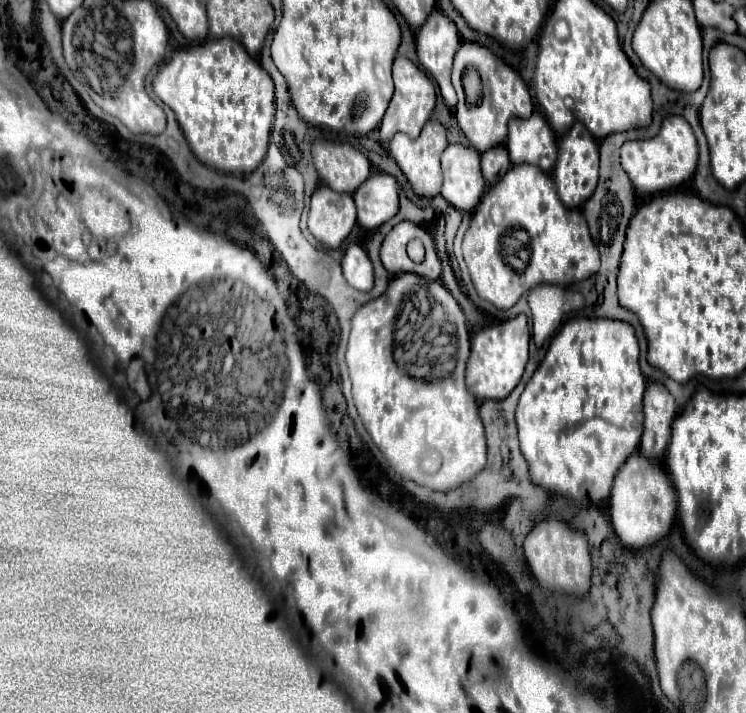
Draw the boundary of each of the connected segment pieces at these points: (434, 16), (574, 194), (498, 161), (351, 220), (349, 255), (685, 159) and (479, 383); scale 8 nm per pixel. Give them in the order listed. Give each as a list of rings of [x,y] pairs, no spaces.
[[[435,8],[417,32],[417,54],[423,70],[439,84],[441,96],[449,108],[455,108],[455,88],[451,84],[453,56],[459,48],[459,30],[455,22]]]
[[[575,124],[559,140],[559,156],[557,156],[557,164],[553,168],[553,180],[555,180],[557,194],[563,200],[563,204],[567,204],[567,208],[581,206],[583,200],[587,200],[591,196],[591,192],[595,190],[597,178],[599,178],[597,174],[599,174],[599,144],[591,136],[591,132],[587,132],[585,124]]]
[[[503,144],[489,148],[481,154],[481,168],[483,168],[483,176],[489,184],[495,184],[495,180],[499,180],[499,176],[503,176],[503,172],[507,172],[507,168],[511,166],[507,150]]]
[[[319,186],[311,196],[309,232],[327,248],[339,248],[357,222],[351,194],[339,194]]]
[[[351,242],[345,248],[343,260],[343,276],[355,290],[371,290],[373,288],[373,264],[367,256],[367,252],[357,244]]]
[[[667,116],[657,136],[647,140],[629,140],[621,146],[621,164],[631,184],[641,194],[657,194],[689,180],[697,166],[697,140],[683,116]]]
[[[519,314],[511,320],[505,320],[493,326],[487,326],[473,336],[465,380],[467,380],[469,392],[477,396],[479,402],[481,400],[501,400],[509,396],[509,392],[517,386],[517,382],[523,376],[527,354],[529,354],[529,340],[531,340],[531,330],[529,330],[529,320],[525,314]]]

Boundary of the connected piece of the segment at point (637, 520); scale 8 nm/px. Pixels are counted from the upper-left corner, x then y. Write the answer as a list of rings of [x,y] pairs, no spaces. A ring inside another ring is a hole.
[[[635,452],[631,458],[627,458],[627,462],[623,464],[623,468],[619,468],[613,480],[609,496],[611,522],[621,542],[637,550],[661,540],[669,532],[675,520],[675,512],[677,512],[675,488],[665,468],[655,460],[647,460],[647,456],[643,456],[641,452]]]

